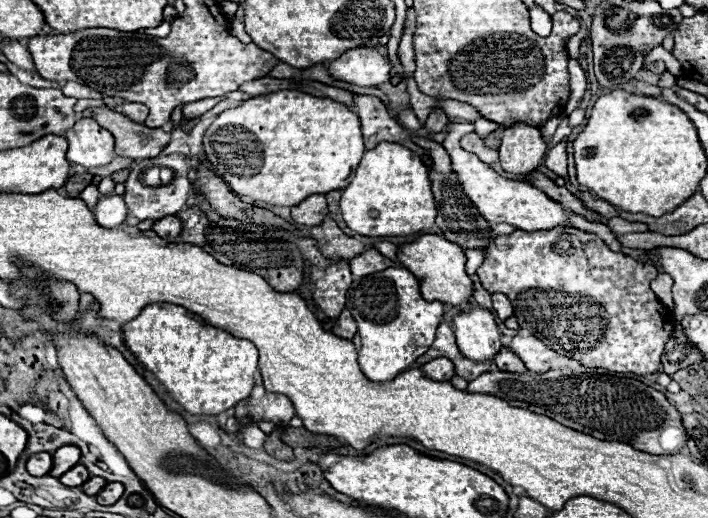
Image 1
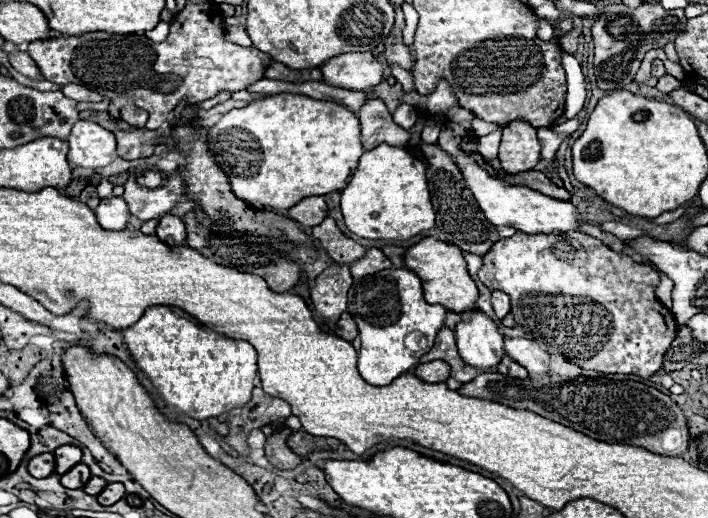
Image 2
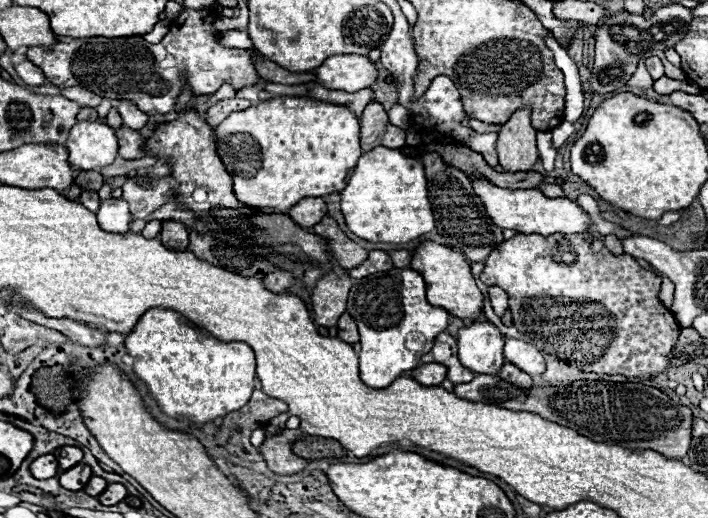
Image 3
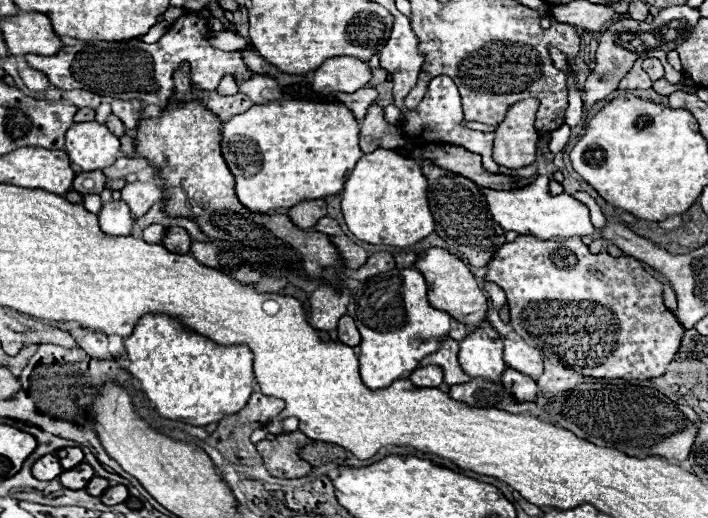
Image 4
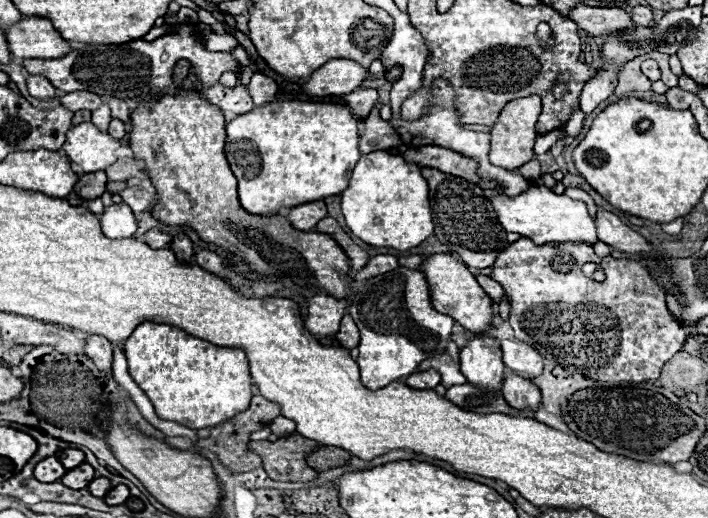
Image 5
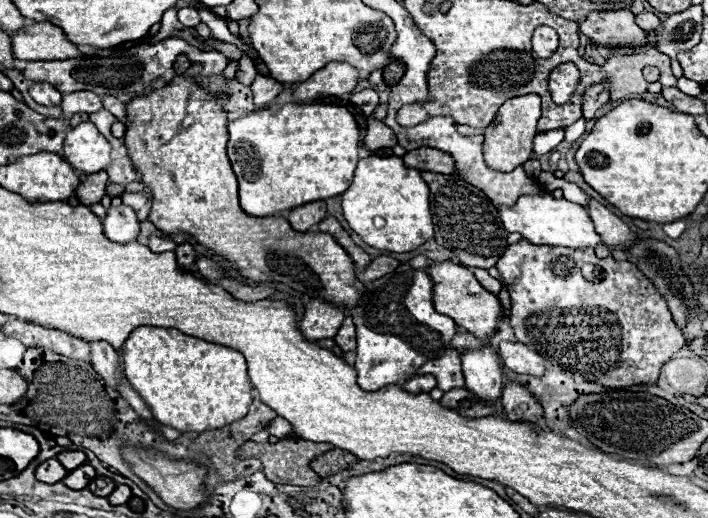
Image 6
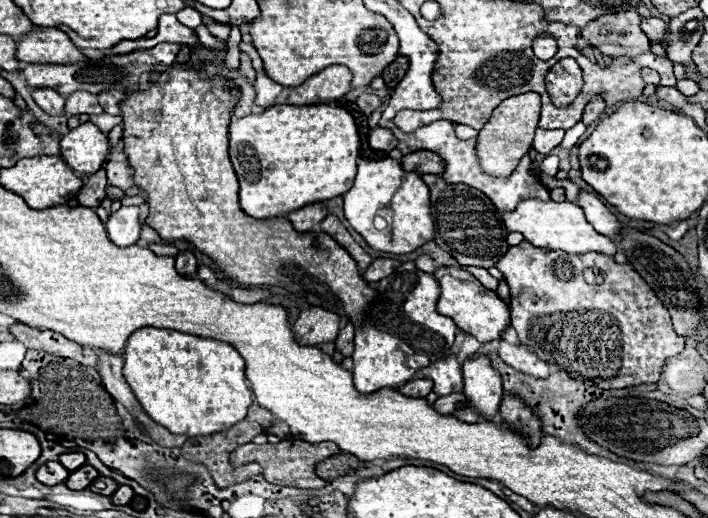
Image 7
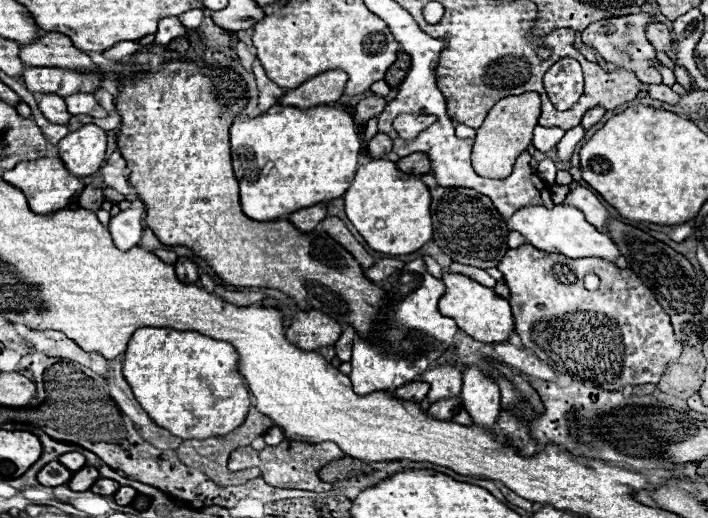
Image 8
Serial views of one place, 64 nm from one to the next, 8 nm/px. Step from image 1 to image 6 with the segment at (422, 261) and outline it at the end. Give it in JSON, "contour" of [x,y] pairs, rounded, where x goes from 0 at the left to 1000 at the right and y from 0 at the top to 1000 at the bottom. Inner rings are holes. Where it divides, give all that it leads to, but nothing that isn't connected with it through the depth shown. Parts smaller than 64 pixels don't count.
{"contour":[[[627,502],[627,506],[613,506],[610,514],[605,514],[602,525],[607,529],[610,548],[613,548],[613,595],[621,606],[636,610],[647,629],[658,633],[675,656],[686,656],[701,641],[701,629],[709,614],[706,583],[698,568],[689,568],[678,552],[678,544],[672,544],[669,529],[658,514]]]}

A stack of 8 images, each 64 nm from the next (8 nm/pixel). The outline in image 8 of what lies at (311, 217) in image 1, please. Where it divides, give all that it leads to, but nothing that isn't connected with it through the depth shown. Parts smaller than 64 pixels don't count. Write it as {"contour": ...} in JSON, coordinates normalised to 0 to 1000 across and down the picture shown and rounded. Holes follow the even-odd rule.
{"contour":[[[446,394],[438,402],[427,402],[421,409],[407,413],[407,425],[427,448],[444,444],[460,421],[460,394]]]}

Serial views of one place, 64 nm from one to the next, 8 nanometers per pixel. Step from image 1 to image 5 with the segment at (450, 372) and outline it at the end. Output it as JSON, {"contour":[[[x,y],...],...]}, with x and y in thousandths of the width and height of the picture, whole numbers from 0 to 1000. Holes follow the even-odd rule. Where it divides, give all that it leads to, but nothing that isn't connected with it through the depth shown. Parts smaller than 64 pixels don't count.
{"contour":[[[599,714],[599,718],[585,718],[576,726],[573,741],[588,753],[605,753],[616,749],[621,741],[621,722],[616,714]]]}

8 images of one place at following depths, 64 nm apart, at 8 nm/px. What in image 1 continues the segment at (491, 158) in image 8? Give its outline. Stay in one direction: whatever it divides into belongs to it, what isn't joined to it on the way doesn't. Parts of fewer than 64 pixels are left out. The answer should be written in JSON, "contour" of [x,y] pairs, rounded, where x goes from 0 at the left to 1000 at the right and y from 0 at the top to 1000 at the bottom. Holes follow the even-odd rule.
{"contour":[[[734,236],[712,251],[706,278],[706,317],[715,332],[749,336],[766,317],[771,290],[774,286],[763,251]]]}

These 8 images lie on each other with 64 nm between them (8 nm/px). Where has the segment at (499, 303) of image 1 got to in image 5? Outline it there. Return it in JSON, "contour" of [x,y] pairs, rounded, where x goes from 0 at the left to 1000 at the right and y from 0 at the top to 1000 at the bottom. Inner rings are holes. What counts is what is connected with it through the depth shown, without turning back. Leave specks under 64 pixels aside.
{"contour":[[[675,529],[672,533],[675,537],[675,544],[678,544],[678,552],[684,556],[684,564],[703,587],[706,579],[709,579],[709,571],[712,571],[712,560],[709,560],[709,552],[703,548],[703,544],[698,544],[692,533],[681,533],[681,529]]]}

